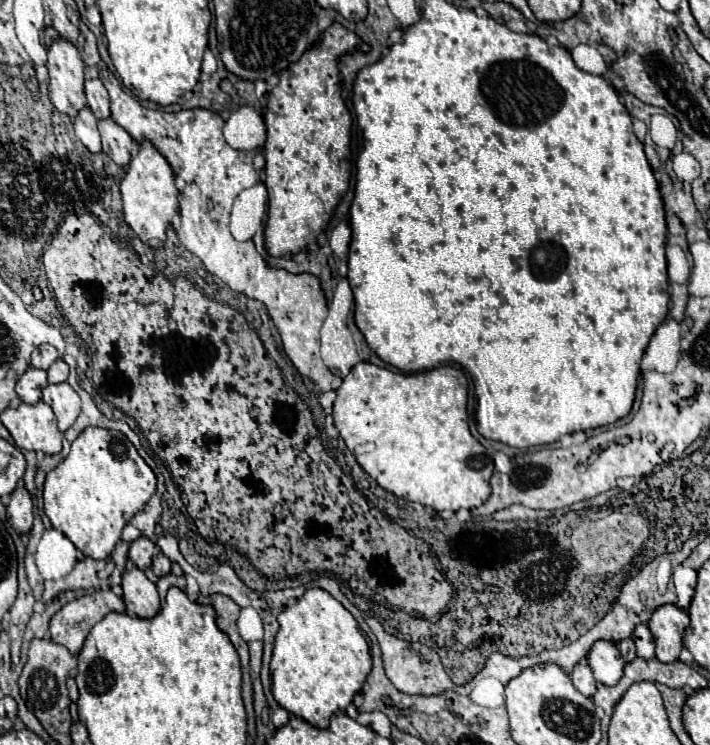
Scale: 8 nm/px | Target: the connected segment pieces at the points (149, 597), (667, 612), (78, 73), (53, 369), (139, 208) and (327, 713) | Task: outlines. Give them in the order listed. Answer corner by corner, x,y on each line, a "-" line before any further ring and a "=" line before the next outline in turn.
130,564
122,576
122,598
126,602
126,612
136,614
140,618
150,618
160,610
160,598
156,592
156,584
148,580
148,576
=
664,604
652,612
652,618
648,620
648,628
656,642
656,658
660,662
674,662
678,660
678,654
682,650
682,634
688,626
690,618
686,610
=
56,38
48,46
48,92
52,104
70,118
86,106
84,96
84,62
74,44
=
58,358
50,368
48,368
48,382
50,384
58,384
58,382
66,382
68,380
68,364
=
138,140
138,154
130,160
126,176
120,182
124,218
138,238
150,246
162,246
166,228
172,224
172,216
178,210
178,190
174,186
174,172
168,160
146,140
=
308,588
294,606
288,606
278,614
278,622
280,630
276,634
274,654
270,662
272,694
276,702
290,714
306,720
316,728
328,728
330,716
346,710
346,706
364,686
368,672
372,672
372,656
368,642
354,616
330,592
322,588

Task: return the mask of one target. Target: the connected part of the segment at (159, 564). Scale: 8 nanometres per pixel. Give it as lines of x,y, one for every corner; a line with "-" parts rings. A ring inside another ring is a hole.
160,552
160,554
152,560
152,566
150,566
150,568
152,568
152,572
160,578
160,576
164,576
164,574
170,572
170,560

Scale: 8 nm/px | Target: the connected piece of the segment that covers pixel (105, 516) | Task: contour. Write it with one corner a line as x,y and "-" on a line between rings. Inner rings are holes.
90,426
82,430
78,438
72,442
70,454
54,470
46,474
44,512
50,518
52,526
64,532
84,556
100,560
114,550
116,542
120,540
124,524
128,524
130,518
150,500
154,490
156,490
156,476
150,470
150,466
140,458
134,444
122,432

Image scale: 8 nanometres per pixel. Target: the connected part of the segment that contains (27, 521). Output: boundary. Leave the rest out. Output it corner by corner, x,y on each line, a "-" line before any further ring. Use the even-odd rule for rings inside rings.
20,484
12,494
10,494
10,502
8,502
8,522
12,524
12,528
16,532
30,532
32,528
32,498
28,494
28,490
24,488
24,484

